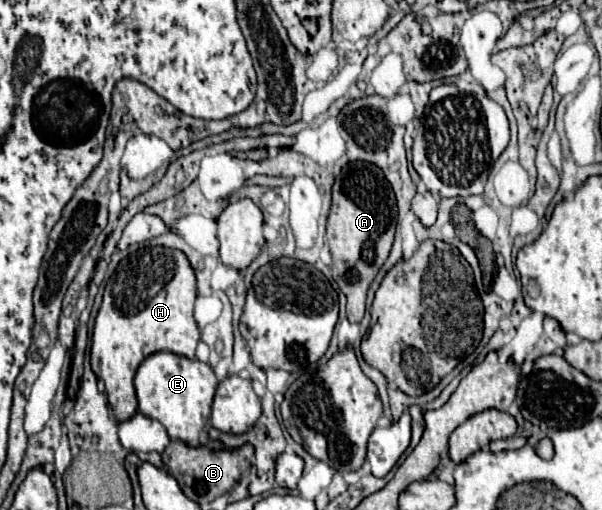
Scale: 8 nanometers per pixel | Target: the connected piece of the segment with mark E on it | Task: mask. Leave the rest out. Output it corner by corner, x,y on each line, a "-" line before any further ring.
157,352
145,358
145,362
139,366
135,374
139,412
147,418
159,420
165,426
169,438
183,440
191,446
199,446
199,436
211,416
211,404
217,384
219,382
209,364
189,360
171,352

